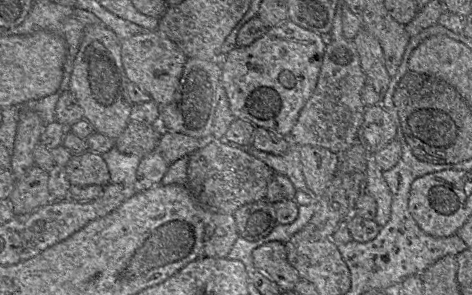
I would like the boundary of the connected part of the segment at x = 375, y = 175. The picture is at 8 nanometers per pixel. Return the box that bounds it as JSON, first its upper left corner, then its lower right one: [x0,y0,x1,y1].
[365,155,390,230]

